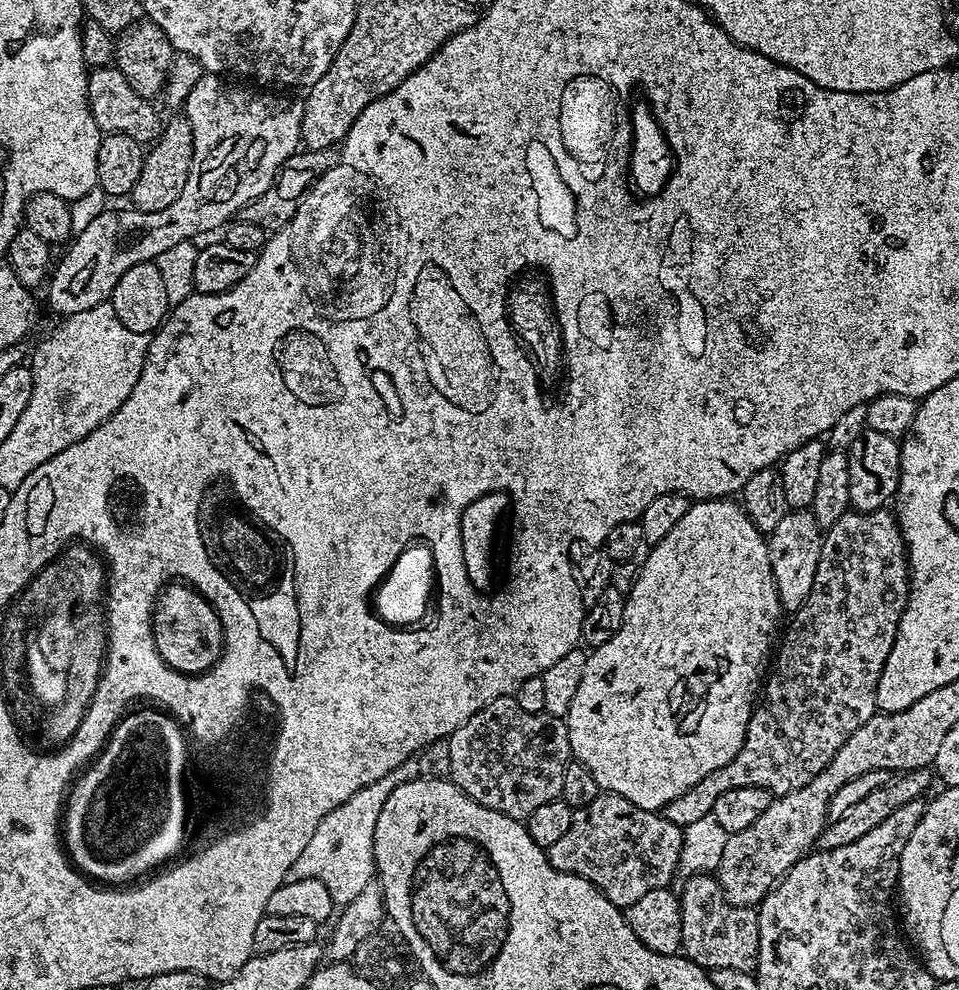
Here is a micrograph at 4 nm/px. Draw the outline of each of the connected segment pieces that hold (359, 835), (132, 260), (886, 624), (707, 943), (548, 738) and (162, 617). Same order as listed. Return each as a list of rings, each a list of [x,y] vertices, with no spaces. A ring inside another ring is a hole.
[[[419,759],[408,760],[402,766],[390,770],[378,782],[368,784],[358,789],[349,800],[341,800],[332,808],[326,818],[315,830],[310,839],[305,840],[302,854],[298,854],[298,862],[290,866],[290,876],[293,880],[314,878],[321,880],[330,890],[333,905],[345,906],[367,891],[377,875],[376,844],[377,828],[382,810],[386,802],[392,797],[392,791],[399,784],[406,784],[409,780],[421,779]]]
[[[203,73],[184,103],[184,115],[191,124],[192,164],[178,201],[161,211],[144,212],[129,208],[130,210],[115,215],[111,210],[105,210],[82,228],[67,247],[69,250],[66,256],[61,262],[59,259],[47,285],[48,302],[58,316],[82,313],[83,310],[105,303],[111,297],[120,277],[132,266],[155,261],[166,250],[179,243],[191,241],[196,238],[194,236],[212,232],[216,228],[221,229],[241,208],[273,187],[279,173],[278,168],[296,148],[299,149],[302,142],[301,109],[291,110],[284,97],[268,93],[271,91],[258,92],[220,79],[222,78],[215,73]]]
[[[888,510],[844,512],[842,518],[838,518],[838,522],[834,522],[823,537],[814,586],[804,605],[791,617],[792,625],[784,641],[781,644],[779,641],[774,656],[776,669],[763,685],[762,699],[753,711],[744,745],[729,764],[702,778],[702,782],[698,782],[686,794],[674,798],[674,802],[663,808],[664,817],[683,830],[692,822],[697,822],[698,818],[712,814],[714,802],[718,802],[726,790],[754,786],[765,788],[776,796],[785,796],[787,792],[806,786],[816,777],[832,761],[834,754],[838,754],[846,738],[850,738],[858,726],[865,724],[878,711],[878,678],[894,646],[898,622],[908,605],[909,587],[910,573],[904,536],[895,515]]]
[[[712,874],[692,876],[684,884],[684,892],[679,893],[682,922],[684,923],[683,955],[694,961],[698,968],[740,970],[751,973],[760,953],[760,917],[757,909],[733,902],[724,885]]]
[[[505,698],[490,702],[478,714],[474,714],[457,732],[446,740],[450,750],[451,779],[483,808],[505,812],[515,820],[523,821],[538,806],[561,799],[562,774],[570,763],[568,747],[568,726],[559,716],[549,716],[547,712],[527,712],[515,698]]]
[[[168,592],[158,598],[154,631],[160,632],[157,642],[158,654],[164,656],[164,661],[174,670],[195,674],[206,672],[213,668],[224,652],[224,639],[228,633],[228,623],[222,623],[222,616],[212,609],[207,595],[199,596],[192,592]]]

